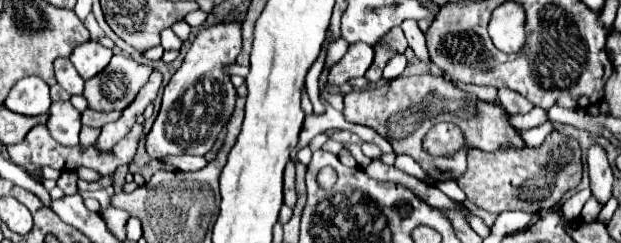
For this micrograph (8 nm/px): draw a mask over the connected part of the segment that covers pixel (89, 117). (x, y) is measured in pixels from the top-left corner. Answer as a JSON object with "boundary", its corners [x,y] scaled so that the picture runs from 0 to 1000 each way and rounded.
{"boundary":[[[140,444],[140,453],[130,469],[130,506],[134,519],[147,527],[166,527],[166,519],[176,510],[176,502],[192,494],[192,477],[195,477],[195,461],[176,461],[176,469],[166,469],[166,461],[153,461],[153,453]]]}

